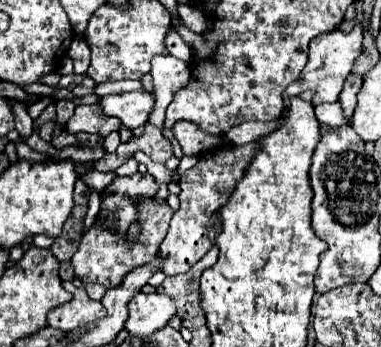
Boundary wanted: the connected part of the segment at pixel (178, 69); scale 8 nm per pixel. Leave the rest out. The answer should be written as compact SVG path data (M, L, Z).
M156 55L152 59L152 77L154 77L154 109L148 115L148 123L163 130L166 121L166 107L172 101L174 91L184 87L190 79L188 63L176 59L174 55Z

